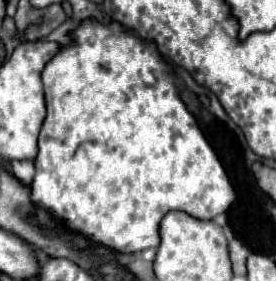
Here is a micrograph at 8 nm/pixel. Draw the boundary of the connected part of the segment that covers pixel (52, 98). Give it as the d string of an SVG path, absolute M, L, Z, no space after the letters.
M84 19L70 33L70 39L72 39L70 45L62 47L46 63L46 67L42 71L48 115L44 119L40 139L38 139L40 151L34 159L36 175L34 175L34 181L32 181L32 195L30 195L32 201L36 205L42 205L44 209L50 209L56 217L62 217L68 225L74 225L74 229L78 229L80 233L94 237L94 241L98 241L100 245L106 245L106 247L120 251L120 253L136 253L136 251L144 251L148 247L158 247L158 243L160 243L160 233L158 233L160 221L168 211L186 211L186 213L190 213L192 217L198 217L198 219L214 219L218 213L228 211L228 207L236 199L236 193L234 193L234 189L228 181L228 175L226 175L218 155L214 153L214 149L206 141L206 137L200 131L194 115L182 103L180 91L176 87L174 67L168 61L164 61L156 43L140 39L138 35L134 35L132 31L128 31L124 25L120 25L116 21L100 23L100 21L94 21L94 19Z

